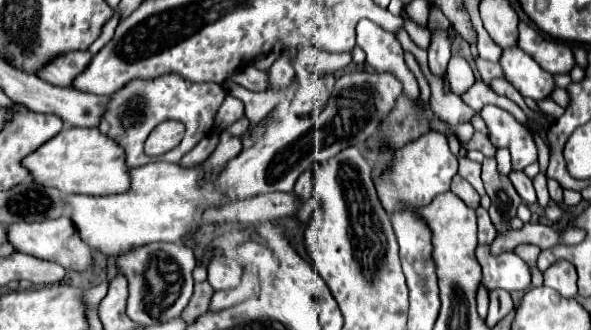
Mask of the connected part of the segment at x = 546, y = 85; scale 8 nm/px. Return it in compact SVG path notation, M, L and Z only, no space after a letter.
M508 47L502 51L500 67L504 71L504 79L512 83L524 97L540 101L546 99L554 89L554 77L518 47Z

